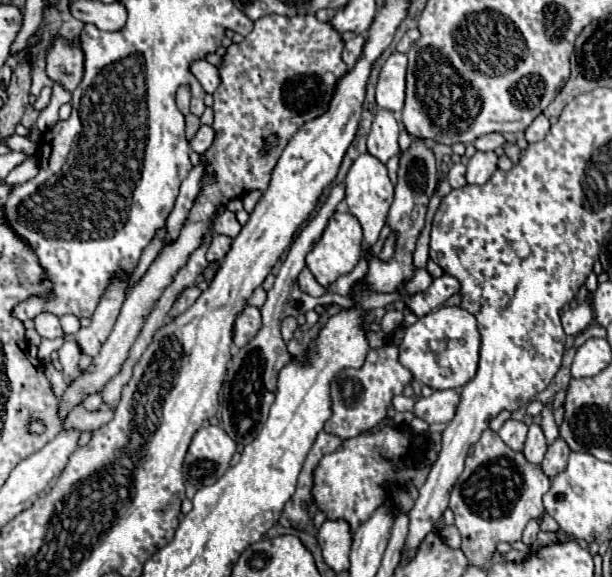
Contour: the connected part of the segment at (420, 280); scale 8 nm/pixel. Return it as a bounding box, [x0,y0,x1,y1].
[405,270,433,296]

